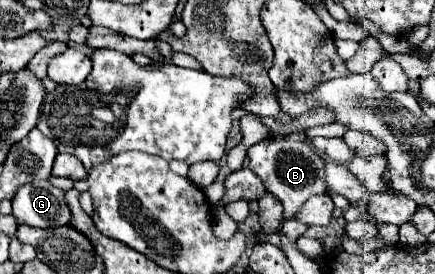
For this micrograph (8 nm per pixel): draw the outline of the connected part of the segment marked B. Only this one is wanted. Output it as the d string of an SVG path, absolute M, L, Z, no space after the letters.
M265 138L259 144L251 146L247 156L249 156L249 170L253 170L261 178L267 192L273 194L283 204L285 220L297 218L307 198L323 194L327 190L325 184L327 162L307 142L297 142L287 138Z

